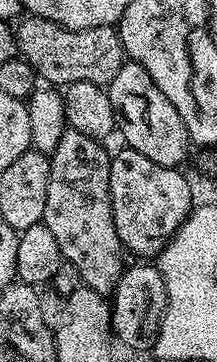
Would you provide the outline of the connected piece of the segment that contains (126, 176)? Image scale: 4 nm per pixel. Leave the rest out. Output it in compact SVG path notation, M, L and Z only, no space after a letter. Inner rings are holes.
M121 147L110 163L110 199L113 201L115 230L121 244L137 259L153 259L173 238L175 231L195 208L193 189L180 168L151 163L147 155ZM153 257L153 258L151 258Z

